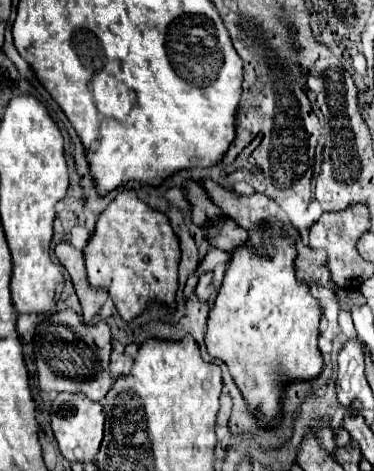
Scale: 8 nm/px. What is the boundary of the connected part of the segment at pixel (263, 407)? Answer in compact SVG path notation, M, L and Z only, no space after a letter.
M254 231L250 235L252 235L254 247L266 249L270 257L264 259L262 255L256 255L248 251L246 247L240 247L240 251L234 251L232 261L228 263L228 271L224 275L220 293L208 315L206 349L210 357L220 359L228 365L236 387L240 389L244 401L248 403L250 415L258 421L258 427L274 429L278 425L278 419L282 417L282 405L280 405L282 387L296 381L312 381L324 369L324 361L318 349L318 335L320 335L318 323L320 323L322 311L316 299L310 295L310 289L296 279L296 269L292 263L296 251L292 251L292 239L276 239L276 243L272 243L272 239L264 239L260 231Z

